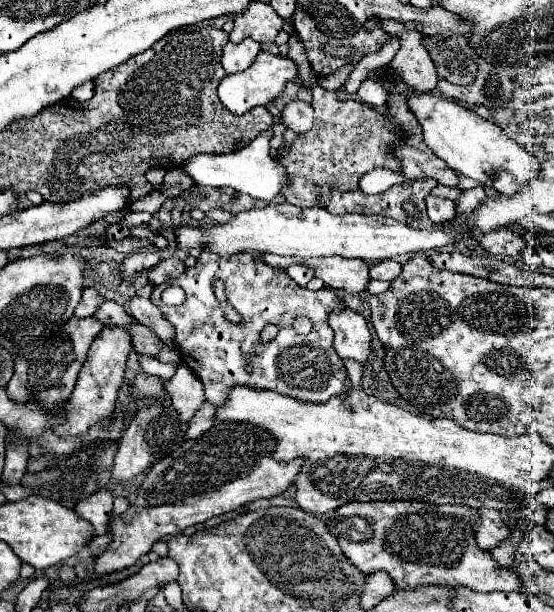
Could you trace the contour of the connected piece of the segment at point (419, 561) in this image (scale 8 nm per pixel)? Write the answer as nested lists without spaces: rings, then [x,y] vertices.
[[[352,501],[328,515],[328,527],[338,535],[344,555],[364,573],[388,571],[398,589],[422,585],[464,585],[472,591],[518,591],[520,577],[496,565],[476,543],[478,509],[468,505],[434,505],[422,501]]]

